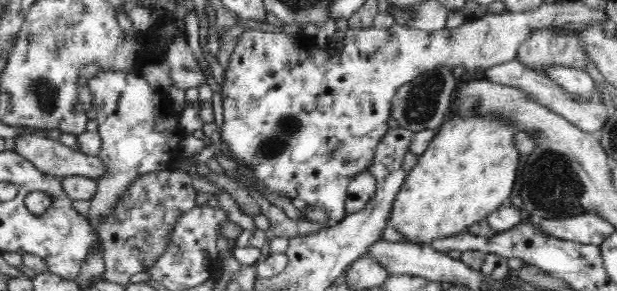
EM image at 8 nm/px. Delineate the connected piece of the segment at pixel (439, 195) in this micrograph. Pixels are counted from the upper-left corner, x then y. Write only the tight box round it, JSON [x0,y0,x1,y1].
[390,114,520,245]

